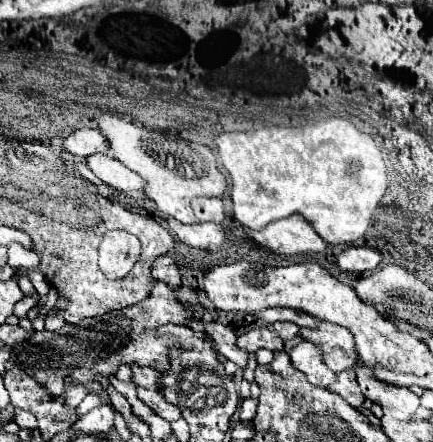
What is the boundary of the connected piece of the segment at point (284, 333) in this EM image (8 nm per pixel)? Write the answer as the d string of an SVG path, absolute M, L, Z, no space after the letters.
M275 322L273 328L275 328L275 332L277 332L283 340L293 338L293 336L299 334L299 326L297 326L297 324L291 324L291 322Z

